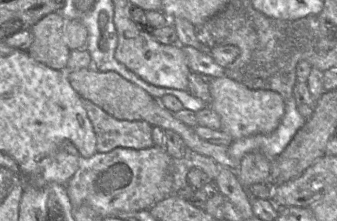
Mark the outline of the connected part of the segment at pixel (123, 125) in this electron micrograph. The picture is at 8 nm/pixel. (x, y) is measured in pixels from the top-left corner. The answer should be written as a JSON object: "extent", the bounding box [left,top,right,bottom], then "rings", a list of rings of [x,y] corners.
{"extent":[82,99,154,153],"rings":[[[82,99],[82,105],[96,135],[97,153],[115,148],[141,150],[154,146],[153,126],[148,122],[118,120],[87,99]]]}

